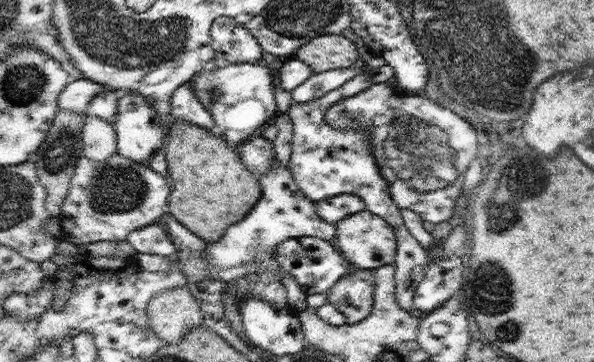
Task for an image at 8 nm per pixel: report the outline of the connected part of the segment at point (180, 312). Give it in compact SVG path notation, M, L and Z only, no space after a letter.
M186 286L166 289L150 299L146 314L150 328L169 344L182 341L188 331L202 326L202 310Z

